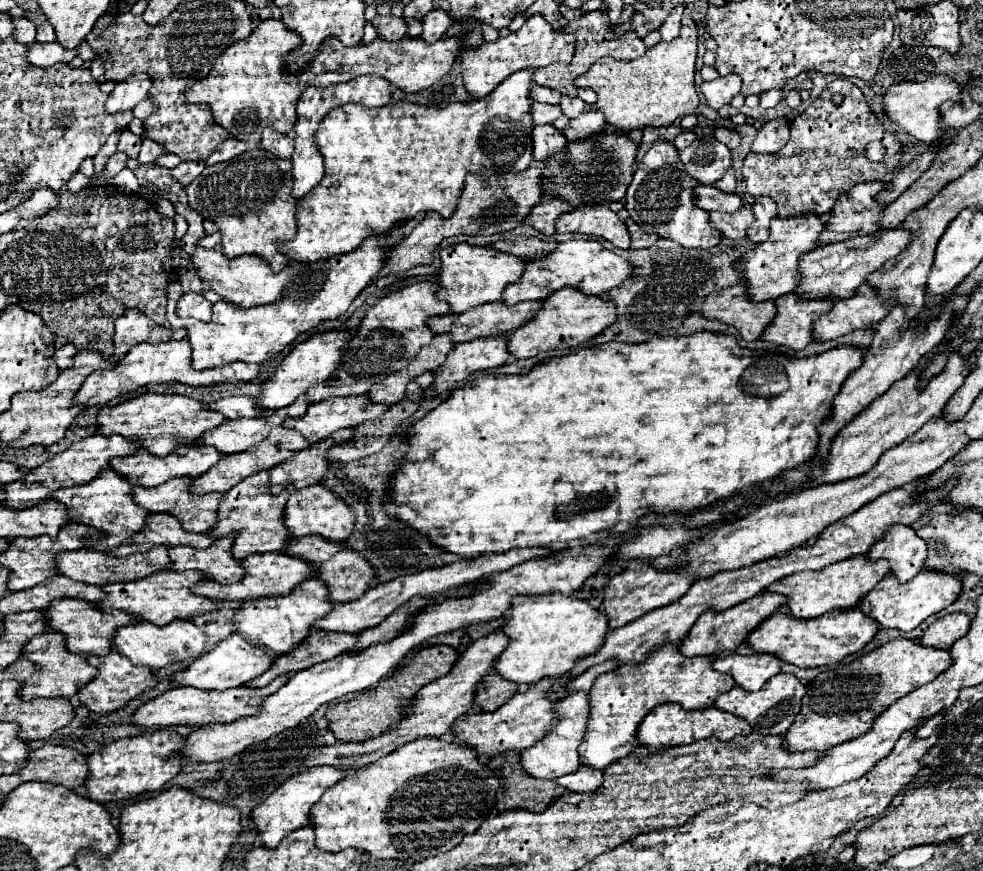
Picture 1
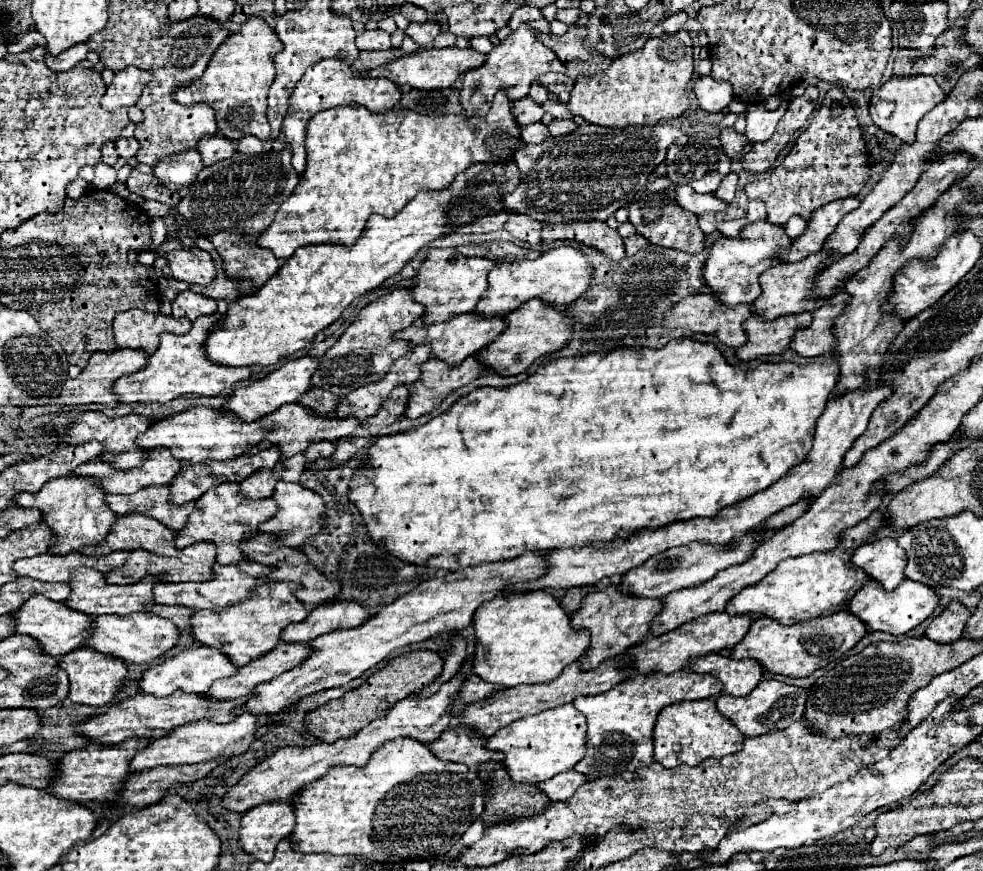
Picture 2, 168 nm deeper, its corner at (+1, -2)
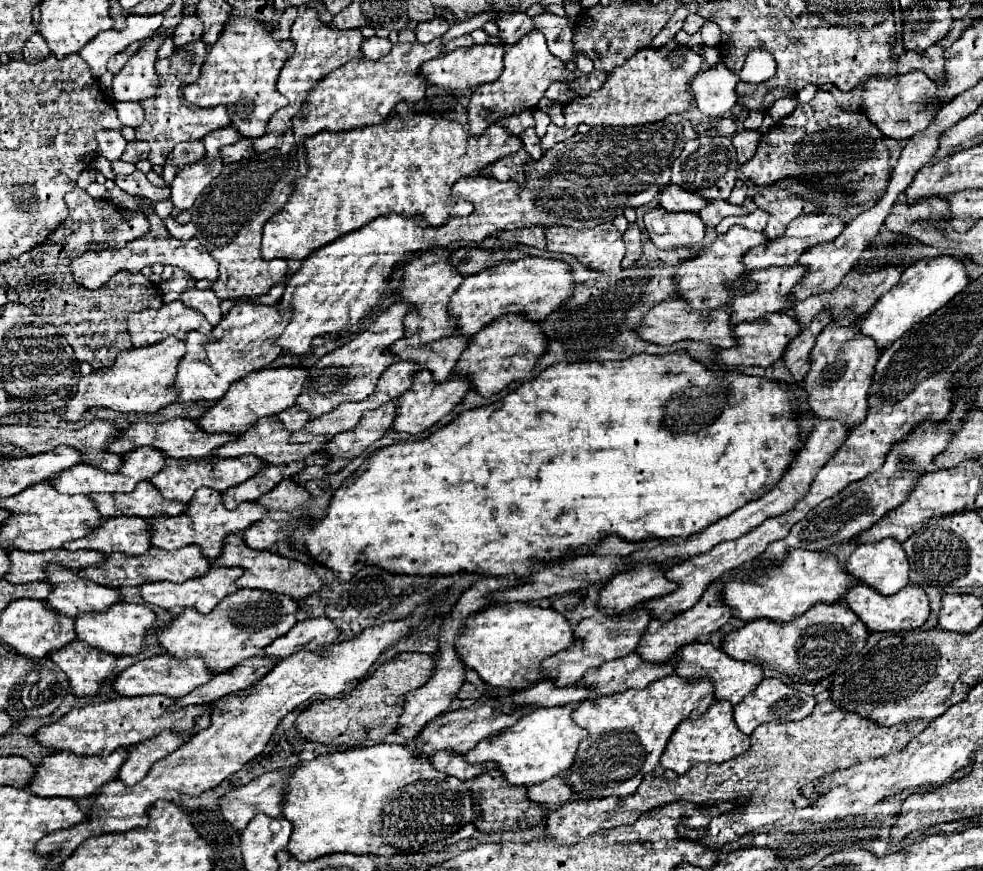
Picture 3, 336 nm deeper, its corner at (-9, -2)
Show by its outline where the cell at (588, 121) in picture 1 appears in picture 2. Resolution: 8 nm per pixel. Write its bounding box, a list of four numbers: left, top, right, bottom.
[548,120,576,136]

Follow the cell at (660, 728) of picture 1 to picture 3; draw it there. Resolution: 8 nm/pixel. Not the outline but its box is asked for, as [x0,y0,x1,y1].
[660,700,750,774]

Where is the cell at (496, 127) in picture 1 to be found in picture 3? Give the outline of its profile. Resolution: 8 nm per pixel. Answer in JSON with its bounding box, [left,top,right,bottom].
[262,112,522,260]

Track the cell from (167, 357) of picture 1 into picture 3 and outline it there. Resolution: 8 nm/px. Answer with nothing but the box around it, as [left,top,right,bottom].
[172,302,290,402]

